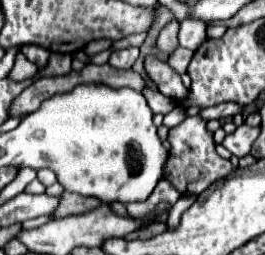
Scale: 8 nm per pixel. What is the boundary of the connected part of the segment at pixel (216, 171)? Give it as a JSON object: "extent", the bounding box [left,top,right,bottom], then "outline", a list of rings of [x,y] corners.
{"extent":[163,118,233,194],"outline":[[[185,118],[181,124],[169,130],[167,136],[171,150],[163,166],[163,178],[173,184],[173,188],[179,194],[191,194],[191,192],[203,192],[211,182],[225,178],[233,172],[233,166],[229,160],[223,160],[215,152],[213,134],[205,130],[205,122],[201,118]]]}

